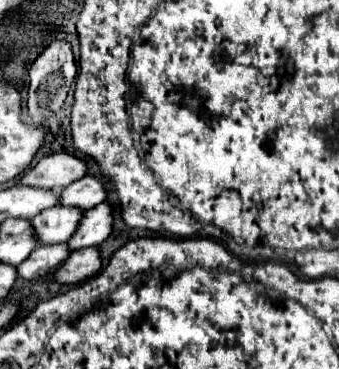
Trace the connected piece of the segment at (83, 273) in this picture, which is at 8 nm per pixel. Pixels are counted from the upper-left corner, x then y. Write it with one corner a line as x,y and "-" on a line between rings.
81,248
69,254
69,260
53,272
53,280
57,284
79,284
91,278
101,268
101,258
97,248

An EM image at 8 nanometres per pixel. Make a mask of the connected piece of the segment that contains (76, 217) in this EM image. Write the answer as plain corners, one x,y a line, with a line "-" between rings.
53,206
41,214
37,214
31,224
37,240
41,244
61,244
73,236
77,230
77,224
81,220
81,210
79,208
63,208
63,206

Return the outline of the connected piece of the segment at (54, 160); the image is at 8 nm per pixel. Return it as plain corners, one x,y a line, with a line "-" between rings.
51,154
43,156
31,170
27,170
17,184
43,190
61,190
85,176
85,172
87,166
79,158
71,154

